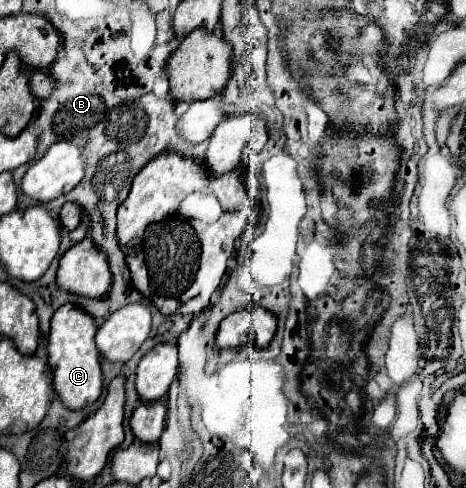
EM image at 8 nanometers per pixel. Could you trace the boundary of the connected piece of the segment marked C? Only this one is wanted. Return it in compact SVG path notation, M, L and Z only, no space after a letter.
M65 303L59 307L51 319L51 333L49 333L49 359L59 359L53 367L53 387L69 409L83 409L89 403L95 403L103 389L103 373L99 365L99 351L95 347L95 331L97 325L89 313L83 309Z

